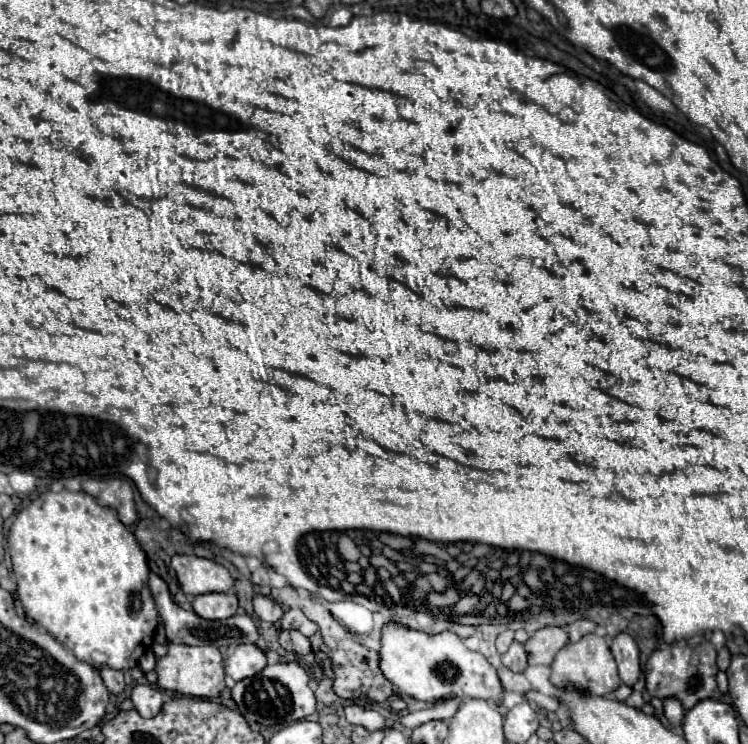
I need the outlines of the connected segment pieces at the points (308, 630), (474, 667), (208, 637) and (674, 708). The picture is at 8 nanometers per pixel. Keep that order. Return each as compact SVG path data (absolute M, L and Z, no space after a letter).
M289 609L281 619L281 629L297 629L305 637L311 637L317 631L317 625L309 621L301 609Z
M389 623L383 627L379 657L381 671L395 685L395 689L417 701L433 703L449 697L473 697L493 701L495 705L503 703L503 687L495 667L481 653L467 649L463 639L451 631L429 635L411 631L399 623Z
M155 573L149 575L149 589L151 589L151 595L155 599L155 607L159 611L161 621L163 621L165 637L167 637L169 643L215 645L215 647L231 647L231 645L241 645L241 643L259 645L259 631L257 631L255 621L249 615L233 615L233 617L223 619L223 621L205 621L199 615L195 615L193 611L185 611L185 609L177 607L171 599L171 593L167 591L165 581Z
M665 699L665 717L671 723L671 727L681 725L683 715L685 715L685 711L677 699Z

